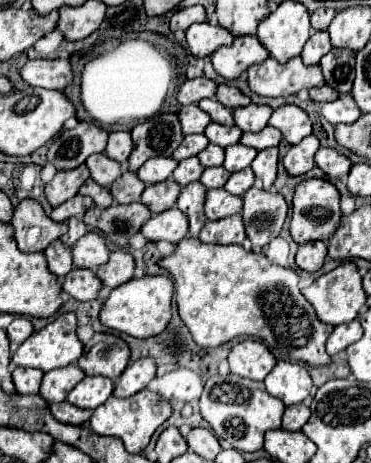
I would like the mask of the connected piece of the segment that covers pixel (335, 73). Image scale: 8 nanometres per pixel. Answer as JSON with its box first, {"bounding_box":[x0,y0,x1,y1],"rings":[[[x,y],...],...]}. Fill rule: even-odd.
{"bounding_box":[321,48,355,94],"rings":[[[333,48],[321,58],[325,84],[339,90],[341,94],[351,90],[355,78],[355,52],[349,48]]]}

